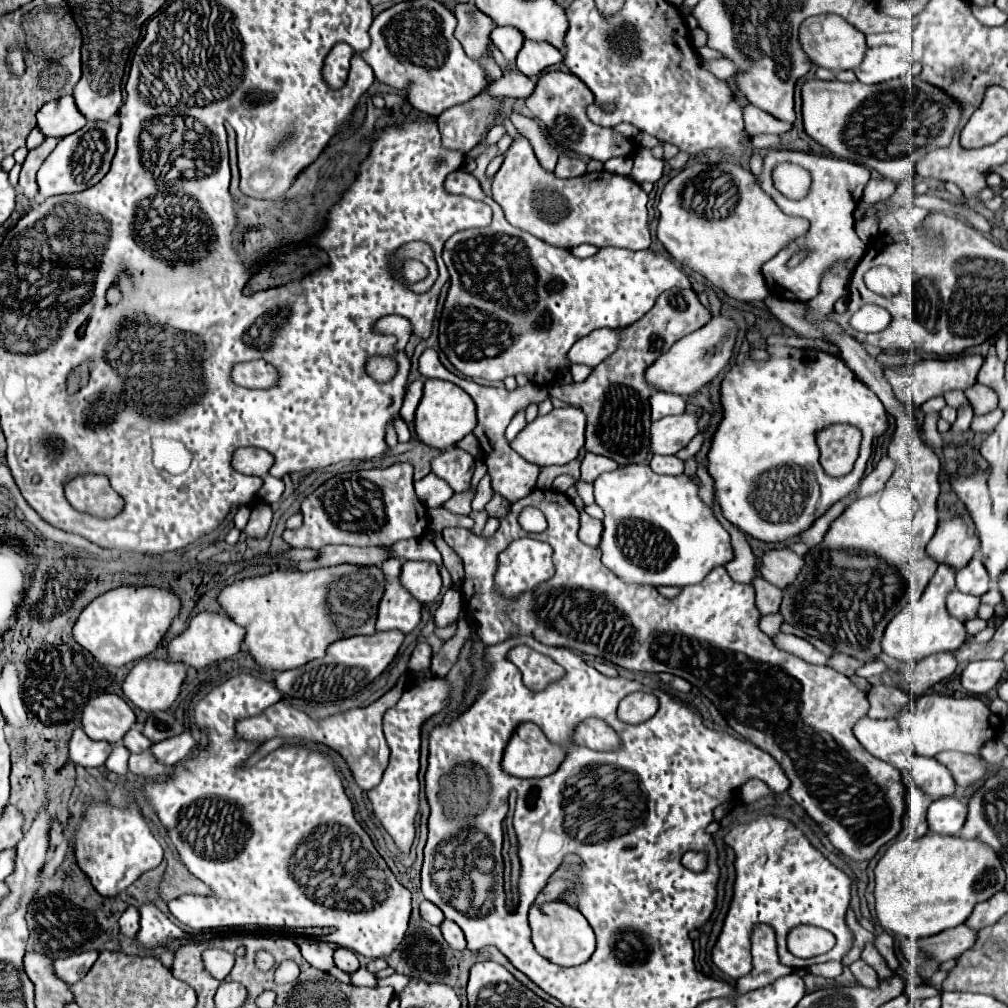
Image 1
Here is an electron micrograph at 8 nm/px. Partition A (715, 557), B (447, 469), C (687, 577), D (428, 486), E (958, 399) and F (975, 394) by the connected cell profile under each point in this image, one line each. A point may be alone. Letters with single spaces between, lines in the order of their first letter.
A C
B
D
E
F

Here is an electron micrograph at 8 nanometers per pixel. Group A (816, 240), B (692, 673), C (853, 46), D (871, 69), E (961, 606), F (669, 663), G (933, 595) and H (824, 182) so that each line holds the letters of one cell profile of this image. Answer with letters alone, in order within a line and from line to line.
A H
B F
C
D
E
G

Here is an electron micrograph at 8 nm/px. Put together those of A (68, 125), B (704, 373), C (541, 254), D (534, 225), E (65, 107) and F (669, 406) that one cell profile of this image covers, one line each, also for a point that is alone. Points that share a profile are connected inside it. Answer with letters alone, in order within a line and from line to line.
A E
B
C
D
F

